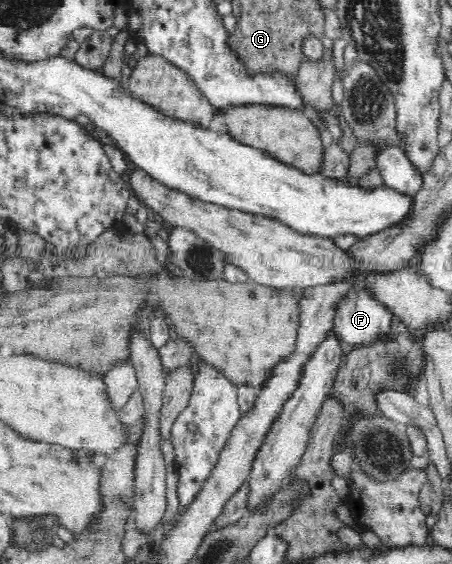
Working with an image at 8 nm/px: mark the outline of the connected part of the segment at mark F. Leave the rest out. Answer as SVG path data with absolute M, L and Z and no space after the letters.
M355 288L338 304L332 330L342 343L364 346L382 340L380 336L392 328L392 318L393 312L377 300L373 288Z

